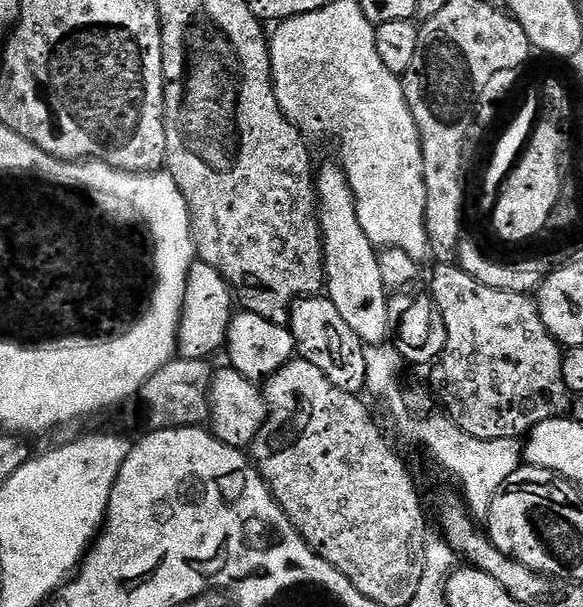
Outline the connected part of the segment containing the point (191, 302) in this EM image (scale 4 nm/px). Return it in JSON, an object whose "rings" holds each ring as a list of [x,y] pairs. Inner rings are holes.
{"rings":[[[194,261],[193,267],[189,269],[189,283],[185,286],[181,323],[177,333],[180,357],[187,360],[212,359],[212,354],[224,347],[229,319],[234,313],[235,295],[230,290],[227,280],[223,280],[223,276],[219,276],[219,272],[211,268],[211,264]]]}

